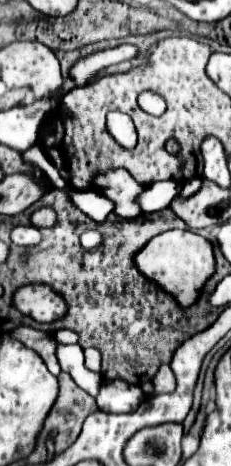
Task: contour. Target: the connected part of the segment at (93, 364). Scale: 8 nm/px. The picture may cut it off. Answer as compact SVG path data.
M90 347L90 349L84 349L84 357L86 357L84 365L86 365L90 371L100 373L100 353L98 353L94 347Z

